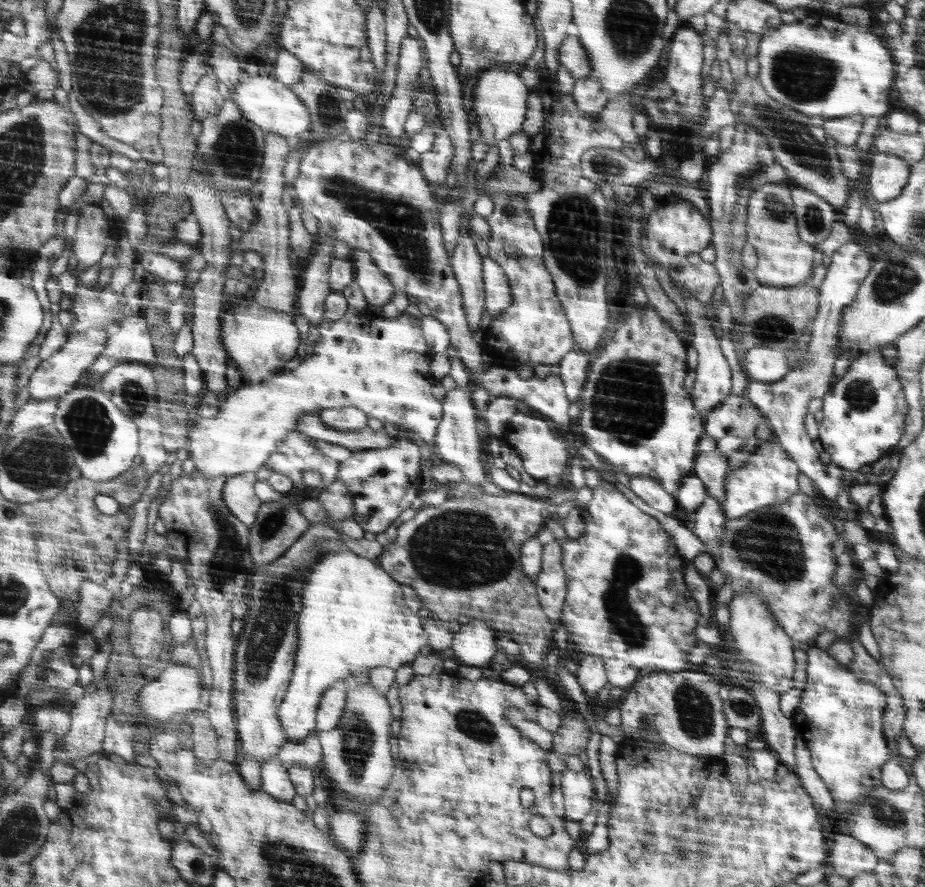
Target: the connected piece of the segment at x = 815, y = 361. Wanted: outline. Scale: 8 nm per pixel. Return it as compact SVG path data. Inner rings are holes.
M856 242L843 244L832 253L832 262L827 268L824 282L819 287L819 312L812 324L812 329L808 335L808 351L806 351L806 361L804 365L791 367L784 379L777 380L775 383L765 383L750 380L745 390L747 399L757 407L766 418L773 432L773 436L784 451L800 466L800 471L808 476L817 488L820 499L826 500L833 506L836 504L836 492L838 488L842 490L844 484L844 470L836 470L836 474L828 474L826 464L818 460L818 452L812 446L812 439L808 436L805 427L805 418L808 414L808 404L812 398L822 398L830 392L830 377L836 362L836 354L840 348L840 335L842 312L854 298L861 282L866 278L868 271L872 268L872 256L868 256L862 247L857 246Z

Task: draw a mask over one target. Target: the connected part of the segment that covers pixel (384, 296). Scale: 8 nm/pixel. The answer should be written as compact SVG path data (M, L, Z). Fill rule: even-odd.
M354 249L349 258L356 273L353 280L360 286L366 302L384 306L394 296L396 289L388 280L386 273L374 264L370 253L365 250Z

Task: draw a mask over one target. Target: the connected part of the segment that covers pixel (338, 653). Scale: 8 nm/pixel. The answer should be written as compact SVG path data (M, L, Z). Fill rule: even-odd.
M349 550L344 553L338 552L327 555L321 562L318 562L318 564L314 566L304 586L302 605L303 608L300 614L298 614L298 623L296 624L296 627L298 627L298 652L296 652L294 673L292 680L290 680L288 690L279 706L280 724L282 724L282 730L284 730L284 734L286 734L287 742L298 742L298 740L304 740L306 736L317 733L320 699L323 698L324 693L327 692L336 681L350 680L358 676L364 669L371 670L372 668L380 666L388 666L389 668L394 668L394 671L396 671L398 668L402 668L404 664L412 664L422 646L428 644L428 635L427 631L423 628L422 618L417 612L412 612L411 609L408 609L399 581L392 578L392 576L380 566L376 566L374 562L362 558L362 556L357 556Z

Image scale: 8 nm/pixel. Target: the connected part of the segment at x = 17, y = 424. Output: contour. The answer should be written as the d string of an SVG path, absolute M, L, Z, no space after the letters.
M62 396L50 398L50 400L30 399L18 410L18 415L10 423L10 429L8 429L10 441L34 428L55 424L60 401Z

